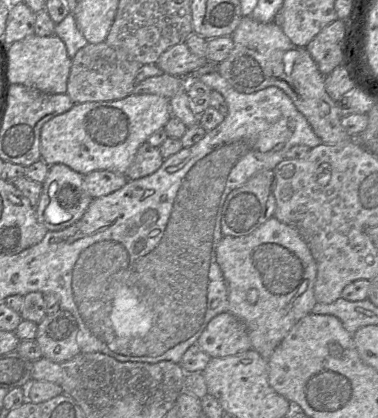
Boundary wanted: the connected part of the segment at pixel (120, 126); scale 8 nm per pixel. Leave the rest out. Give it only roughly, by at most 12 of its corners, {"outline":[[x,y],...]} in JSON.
{"outline":[[169,99],[74,104],[43,124],[41,160],[126,175]]}

